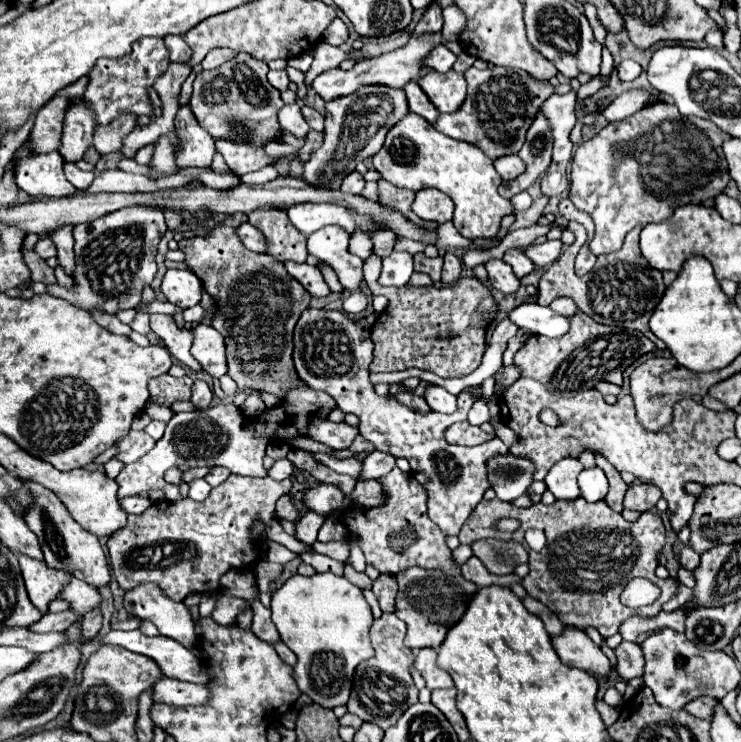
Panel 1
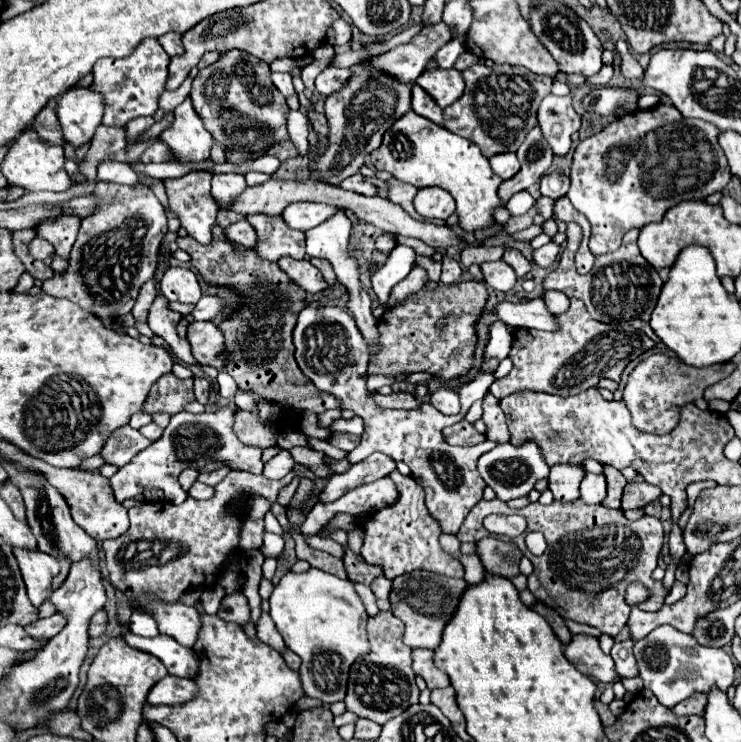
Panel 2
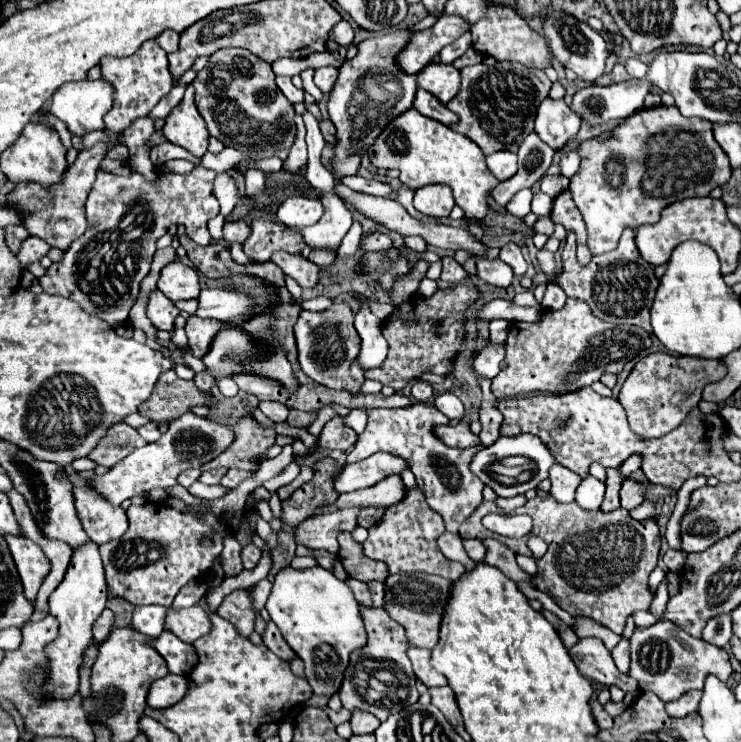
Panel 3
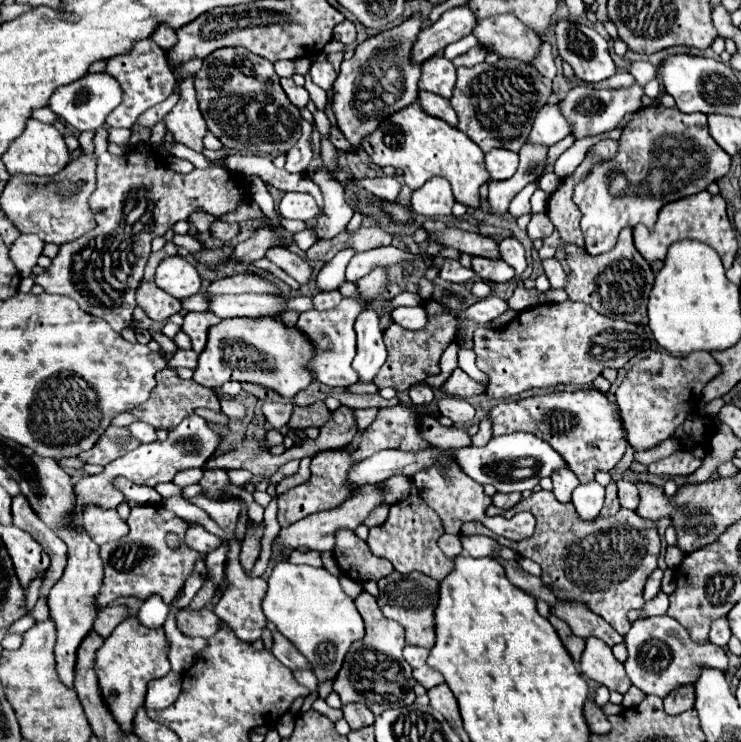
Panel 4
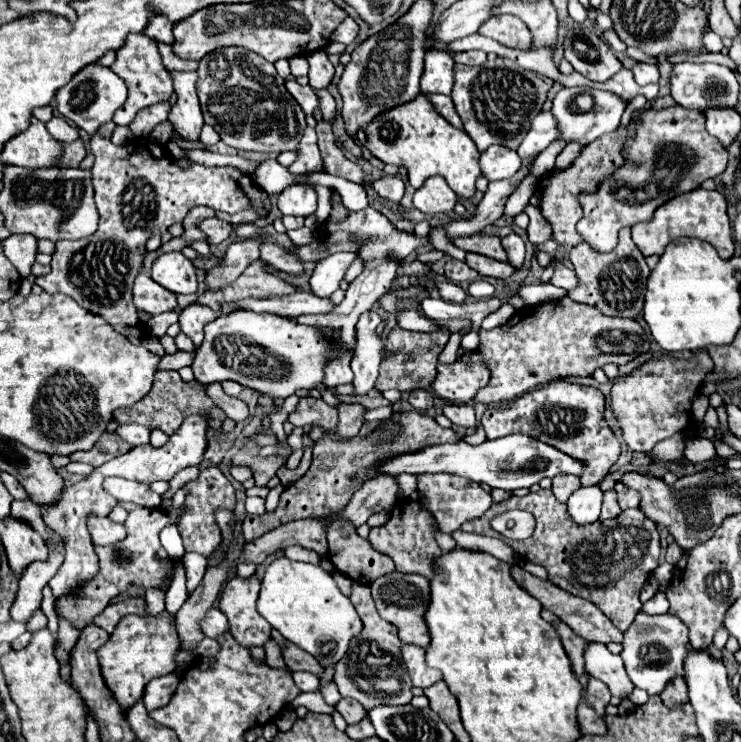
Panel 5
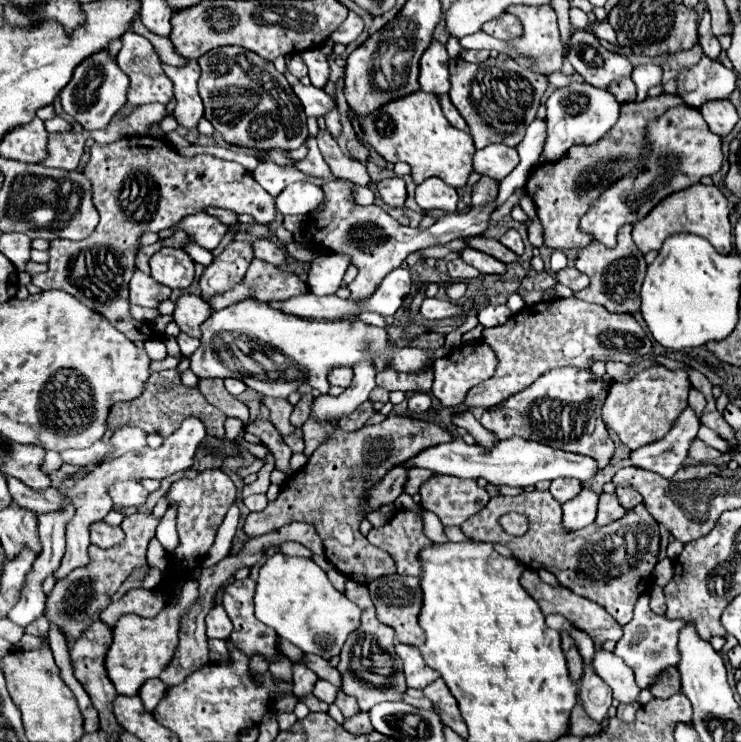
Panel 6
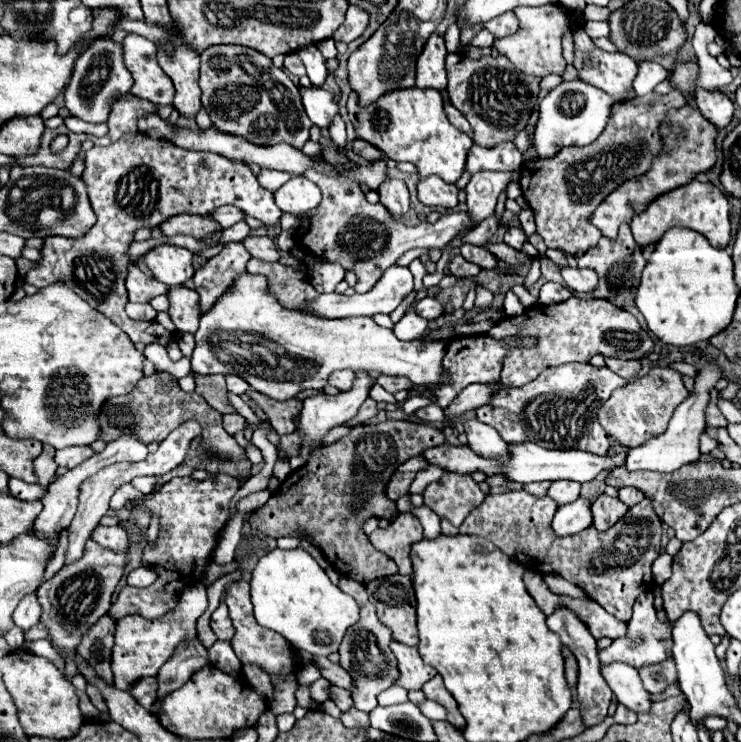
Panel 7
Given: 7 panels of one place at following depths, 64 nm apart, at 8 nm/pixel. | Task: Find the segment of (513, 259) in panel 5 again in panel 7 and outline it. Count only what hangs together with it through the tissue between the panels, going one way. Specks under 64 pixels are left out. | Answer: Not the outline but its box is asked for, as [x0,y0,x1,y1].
[504,228,526,250]

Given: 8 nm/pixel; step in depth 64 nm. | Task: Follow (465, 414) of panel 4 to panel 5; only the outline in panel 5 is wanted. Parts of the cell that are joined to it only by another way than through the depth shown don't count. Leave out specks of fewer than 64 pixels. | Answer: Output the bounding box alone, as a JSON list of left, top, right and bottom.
[442,404,476,430]

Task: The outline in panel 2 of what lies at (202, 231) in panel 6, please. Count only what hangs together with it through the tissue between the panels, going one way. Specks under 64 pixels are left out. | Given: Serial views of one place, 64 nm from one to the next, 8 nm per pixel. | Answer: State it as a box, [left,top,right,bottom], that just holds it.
[226,220,256,248]

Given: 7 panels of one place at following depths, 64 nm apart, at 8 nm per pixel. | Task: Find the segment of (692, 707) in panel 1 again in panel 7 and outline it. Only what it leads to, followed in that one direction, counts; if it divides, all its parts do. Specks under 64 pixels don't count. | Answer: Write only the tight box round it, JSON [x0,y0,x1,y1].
[638,658,678,694]

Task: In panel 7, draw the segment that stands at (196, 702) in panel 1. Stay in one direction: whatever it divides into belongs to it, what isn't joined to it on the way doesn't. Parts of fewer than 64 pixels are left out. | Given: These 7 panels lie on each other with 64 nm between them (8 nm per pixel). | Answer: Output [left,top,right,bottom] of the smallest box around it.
[130,678,158,712]

